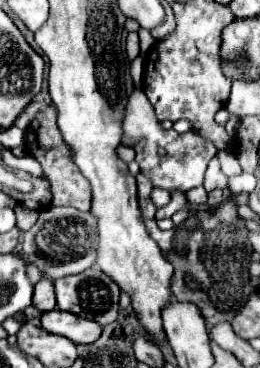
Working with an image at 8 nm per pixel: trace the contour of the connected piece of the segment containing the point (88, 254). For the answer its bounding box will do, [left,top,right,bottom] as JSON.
[22,207,98,279]

